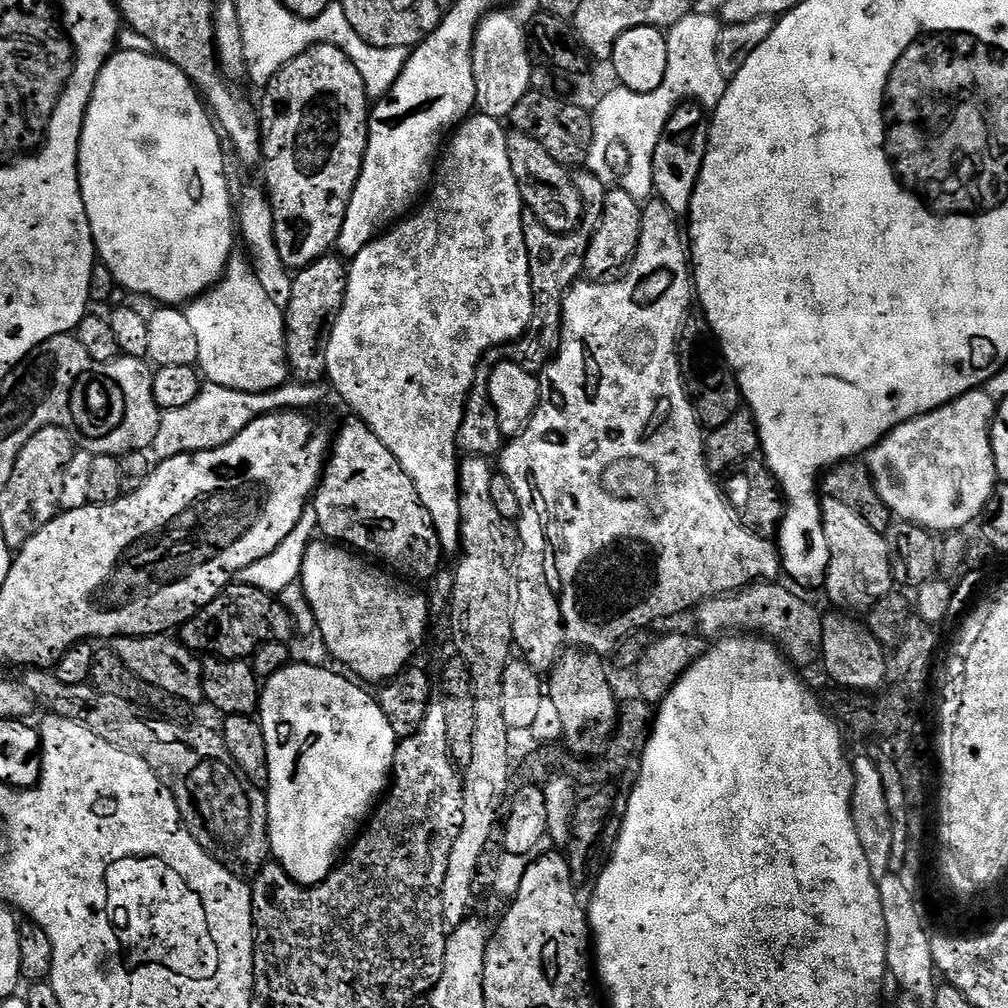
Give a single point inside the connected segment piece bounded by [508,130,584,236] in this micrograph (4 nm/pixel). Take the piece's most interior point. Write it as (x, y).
(549, 192)

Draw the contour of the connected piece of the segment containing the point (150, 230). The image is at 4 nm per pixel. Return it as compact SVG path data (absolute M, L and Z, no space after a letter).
M121 52L109 56L104 69L98 74L98 82L92 91L88 109L84 115L84 125L80 135L80 153L78 170L80 171L80 189L82 202L86 206L86 218L90 222L92 241L96 244L99 263L110 270L117 285L128 292L137 292L140 296L149 296L160 306L184 306L196 300L204 292L220 281L228 265L228 259L234 251L233 240L236 240L237 229L234 227L234 197L229 188L230 176L224 173L224 148L221 133L214 123L201 95L196 87L169 60L157 54Z

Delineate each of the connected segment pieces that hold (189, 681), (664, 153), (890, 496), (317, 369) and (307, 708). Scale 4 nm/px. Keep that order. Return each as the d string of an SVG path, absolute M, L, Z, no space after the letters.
M168 634L159 636L118 636L111 641L111 651L116 653L124 667L133 677L137 676L144 684L165 692L168 696L177 696L188 704L201 703L204 700L204 687L201 674L201 661L197 653L191 652L179 639Z
M695 102L680 104L670 114L666 122L666 130L654 146L654 162L652 163L652 190L655 199L661 200L677 218L687 217L692 208L694 190L698 186L700 171L708 149L709 117L705 109Z
M977 390L967 392L962 398L950 402L933 412L927 412L921 416L916 416L904 424L898 425L890 434L886 434L879 442L866 454L868 473L872 475L874 486L878 490L878 498L888 507L897 521L912 523L925 528L932 534L956 534L964 528L972 519L979 517L984 511L986 502L992 496L998 483L996 478L996 467L994 466L994 450L992 449L992 419L996 416L997 401L990 398L987 390Z
M339 255L320 256L310 266L299 269L292 276L290 302L284 314L284 341L291 375L301 384L319 384L326 376L326 346L332 333L334 322L342 310L348 285L348 264Z
M289 662L280 667L273 676L269 676L263 681L260 693L258 723L264 735L266 762L268 763L266 773L266 785L268 784L268 788L266 787L266 795L268 797L268 847L270 856L275 863L284 869L285 874L294 883L305 886L321 884L329 876L333 868L336 867L338 857L345 847L344 840L349 839L348 841L351 841L357 835L358 829L369 819L374 805L385 795L386 789L390 784L392 758L396 753L398 743L394 729L390 727L390 722L386 722L386 714L382 714L382 706L379 699L373 693L371 696L366 689L359 688L359 686L364 686L353 682L347 675L344 676L339 676L338 673L331 672L328 668L319 668L316 664L295 664L295 662Z

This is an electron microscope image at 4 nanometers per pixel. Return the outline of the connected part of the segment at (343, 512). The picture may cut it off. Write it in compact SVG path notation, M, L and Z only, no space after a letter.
M352 418L349 424L341 426L337 436L335 433L320 483L310 501L310 508L314 513L317 529L321 533L324 531L329 541L339 542L365 557L375 558L401 577L411 578L413 581L431 581L441 571L440 539L430 522L430 514L426 514L418 498L418 490L414 490L414 482L410 482L406 470L398 466L398 458L394 458L394 454L390 454L390 450L386 450L386 446L378 442L378 434L370 431L359 418Z

